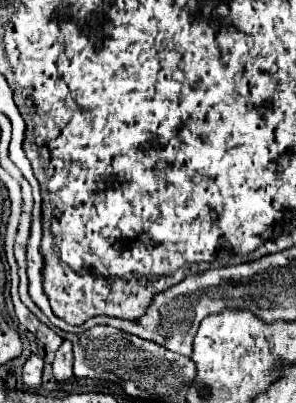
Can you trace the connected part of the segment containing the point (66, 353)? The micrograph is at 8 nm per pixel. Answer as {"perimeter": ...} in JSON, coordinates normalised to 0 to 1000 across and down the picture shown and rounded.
{"perimeter":[[[213,844],[199,868],[186,873],[179,933],[193,943],[233,943],[247,933],[247,878],[240,878],[240,849],[233,844]]]}

